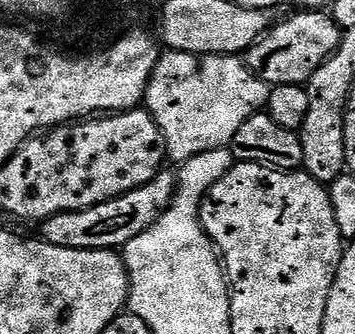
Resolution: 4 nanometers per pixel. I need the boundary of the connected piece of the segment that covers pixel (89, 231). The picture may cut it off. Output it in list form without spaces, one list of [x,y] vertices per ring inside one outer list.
[[[162,170],[151,182],[147,182],[119,198],[111,198],[107,202],[83,210],[60,212],[52,216],[50,220],[40,221],[41,232],[39,232],[39,236],[46,244],[63,246],[67,250],[121,250],[124,249],[127,242],[131,242],[131,238],[139,238],[139,234],[148,230],[168,210],[169,203],[173,201],[176,192],[177,176],[174,173],[169,173],[168,170]]]

